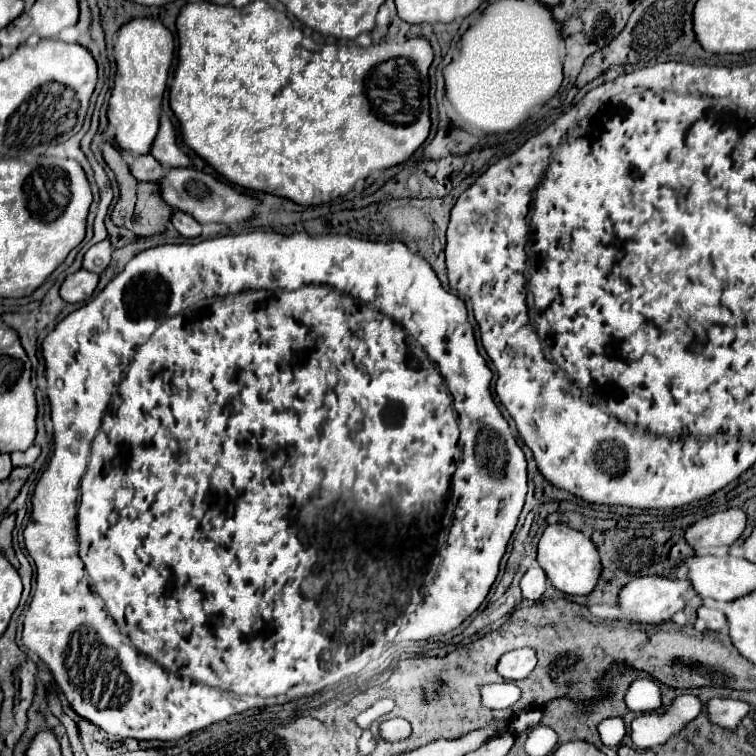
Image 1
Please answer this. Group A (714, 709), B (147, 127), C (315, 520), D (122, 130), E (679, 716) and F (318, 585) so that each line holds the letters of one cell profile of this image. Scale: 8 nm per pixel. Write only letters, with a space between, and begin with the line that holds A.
A
B D
C F
E

